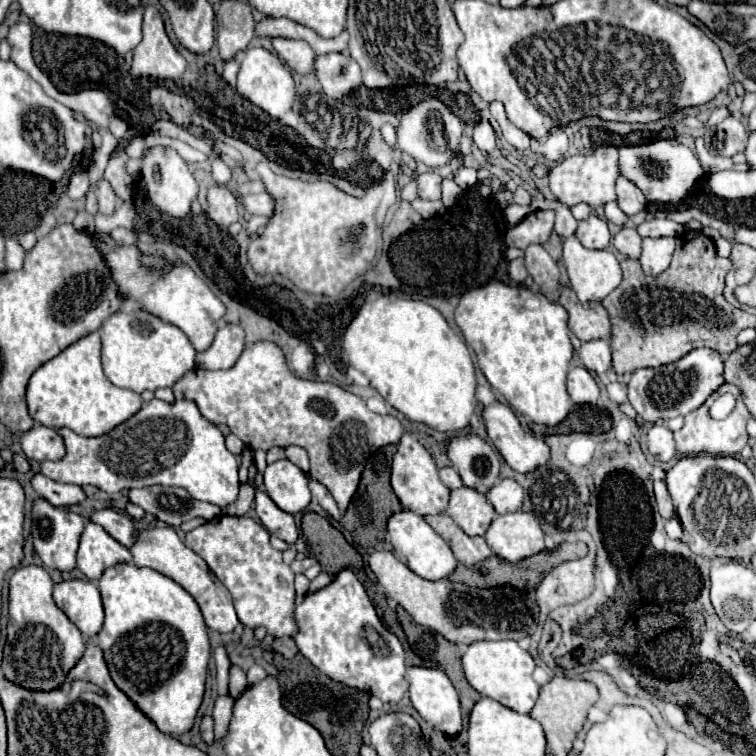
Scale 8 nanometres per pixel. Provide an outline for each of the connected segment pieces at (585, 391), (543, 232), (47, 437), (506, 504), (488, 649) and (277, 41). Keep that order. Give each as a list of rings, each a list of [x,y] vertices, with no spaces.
[[[578,366],[568,372],[568,394],[574,404],[596,404],[600,388],[588,370]]]
[[[538,210],[526,216],[516,226],[512,226],[506,232],[504,242],[506,246],[516,246],[520,250],[526,250],[528,244],[544,244],[550,238],[552,228],[554,228],[554,212]]]
[[[34,424],[34,428],[22,432],[22,450],[32,460],[60,460],[64,456],[64,440],[54,428]]]
[[[504,478],[498,484],[494,484],[486,498],[490,500],[490,504],[494,506],[494,510],[498,514],[508,514],[508,512],[516,512],[522,508],[522,498],[524,498],[524,488],[512,480],[512,478]]]
[[[482,640],[472,642],[464,656],[462,656],[462,668],[466,674],[466,680],[474,690],[478,690],[482,696],[488,696],[516,712],[528,714],[536,700],[538,700],[538,682],[532,678],[534,672],[534,658],[528,650],[522,650],[516,640]]]
[[[272,38],[272,46],[276,50],[276,54],[296,72],[306,74],[314,70],[312,60],[316,58],[316,54],[312,52],[312,48],[308,48],[308,44],[304,44],[304,40],[292,40],[292,38]]]

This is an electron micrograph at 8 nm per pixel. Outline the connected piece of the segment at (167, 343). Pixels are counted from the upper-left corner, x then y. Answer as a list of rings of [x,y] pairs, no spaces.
[[[114,312],[100,328],[102,336],[102,366],[112,384],[134,392],[170,388],[184,372],[194,368],[196,350],[186,334],[174,324],[166,324],[160,318],[138,312]]]

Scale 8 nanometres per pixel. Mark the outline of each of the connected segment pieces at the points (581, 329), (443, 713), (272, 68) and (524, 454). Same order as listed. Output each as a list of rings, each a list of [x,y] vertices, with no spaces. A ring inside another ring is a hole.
[[[560,284],[560,298],[558,302],[568,312],[568,328],[582,340],[594,340],[594,338],[610,338],[610,320],[608,312],[604,312],[600,302],[580,302],[576,298],[576,292],[568,286]]]
[[[412,666],[406,670],[406,680],[410,684],[410,700],[412,706],[418,710],[418,714],[432,724],[436,730],[444,732],[446,736],[456,736],[462,730],[462,714],[460,714],[460,702],[458,692],[452,686],[450,678],[440,668],[424,668],[424,666]]]
[[[266,48],[246,50],[240,70],[238,70],[236,90],[258,108],[264,108],[264,112],[268,112],[272,118],[282,118],[292,108],[294,98],[296,98],[296,86],[294,86],[294,78],[288,66],[274,52]]]
[[[492,402],[482,410],[482,418],[486,424],[486,432],[492,440],[492,444],[498,448],[498,452],[502,454],[502,458],[508,462],[508,466],[512,466],[516,472],[532,472],[534,468],[542,466],[548,462],[550,450],[546,446],[544,440],[534,438],[532,434],[524,432],[516,414],[512,412],[512,408],[508,404],[500,404],[500,402]]]

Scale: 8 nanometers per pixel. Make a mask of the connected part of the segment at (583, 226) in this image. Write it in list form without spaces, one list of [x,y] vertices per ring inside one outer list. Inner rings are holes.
[[[594,212],[590,214],[588,220],[582,220],[578,224],[576,236],[584,248],[608,248],[608,244],[610,244],[608,224],[606,224],[606,220],[598,218]]]

